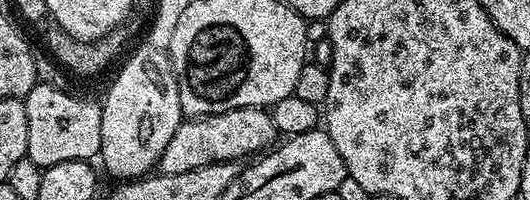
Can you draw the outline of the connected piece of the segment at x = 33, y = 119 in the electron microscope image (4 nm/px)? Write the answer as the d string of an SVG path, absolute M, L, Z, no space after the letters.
M37 81L30 89L30 93L24 96L24 108L26 109L26 145L28 146L27 158L34 161L41 169L53 167L62 161L92 161L99 156L102 145L102 113L101 104L92 99L83 99L80 95L71 95L60 87L51 87L44 81Z

